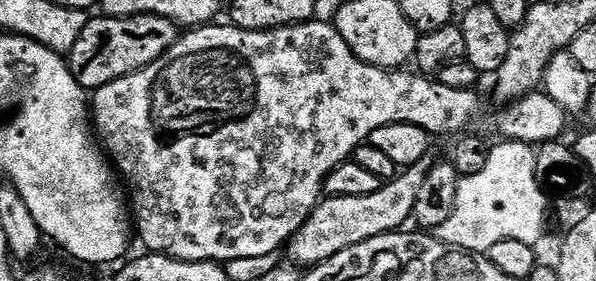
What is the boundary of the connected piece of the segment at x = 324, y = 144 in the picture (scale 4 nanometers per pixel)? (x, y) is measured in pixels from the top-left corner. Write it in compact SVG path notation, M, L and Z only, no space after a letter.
M314 18L308 24L292 24L286 28L272 28L266 32L248 32L242 28L235 28L225 22L213 22L208 26L197 26L180 37L176 44L172 44L169 49L163 53L155 62L151 62L146 68L141 68L138 72L133 72L129 76L119 78L115 82L105 84L102 88L96 89L91 96L91 120L95 125L96 135L99 137L100 143L103 145L104 151L111 157L112 163L115 165L116 171L129 183L129 196L133 199L133 212L131 208L131 220L137 223L137 232L141 235L141 240L146 244L148 251L153 254L163 256L172 256L174 260L188 260L190 262L226 262L233 259L258 258L271 253L272 251L282 251L292 239L294 234L303 226L305 219L310 212L322 199L323 189L325 186L325 178L331 175L340 164L346 163L356 153L357 149L362 147L368 141L369 136L379 130L379 126L387 126L388 124L410 124L411 126L419 126L423 130L427 130L430 137L437 136L453 136L464 133L465 128L477 116L477 111L481 108L481 100L476 95L476 91L468 88L452 88L451 86L443 86L436 79L430 78L425 74L418 74L416 71L410 70L390 70L388 68L376 68L367 62L363 62L351 50L351 46L347 46L347 42L343 42L343 38L337 33L336 27L332 23L320 24L320 19Z

